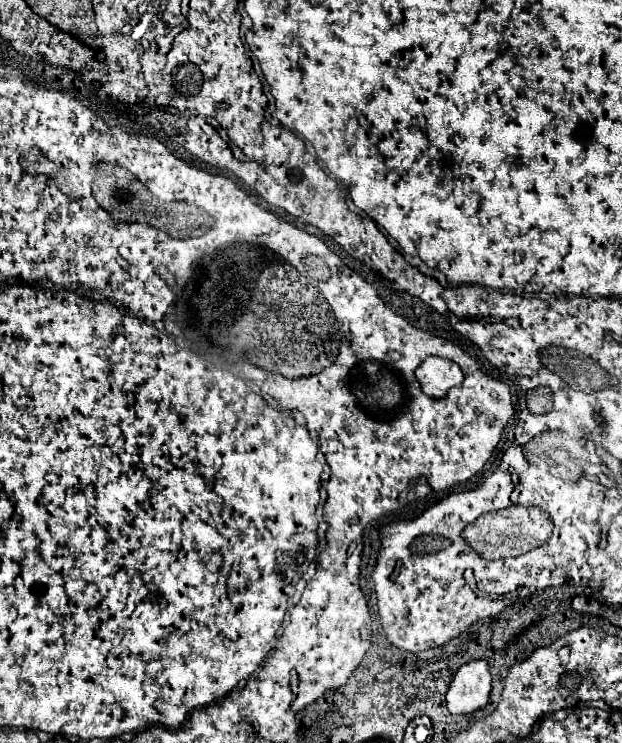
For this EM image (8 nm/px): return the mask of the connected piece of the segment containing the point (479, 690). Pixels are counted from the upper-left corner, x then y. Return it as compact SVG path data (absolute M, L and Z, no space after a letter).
M470 661L462 665L446 693L446 705L452 715L468 715L482 709L490 697L490 669L486 661Z

